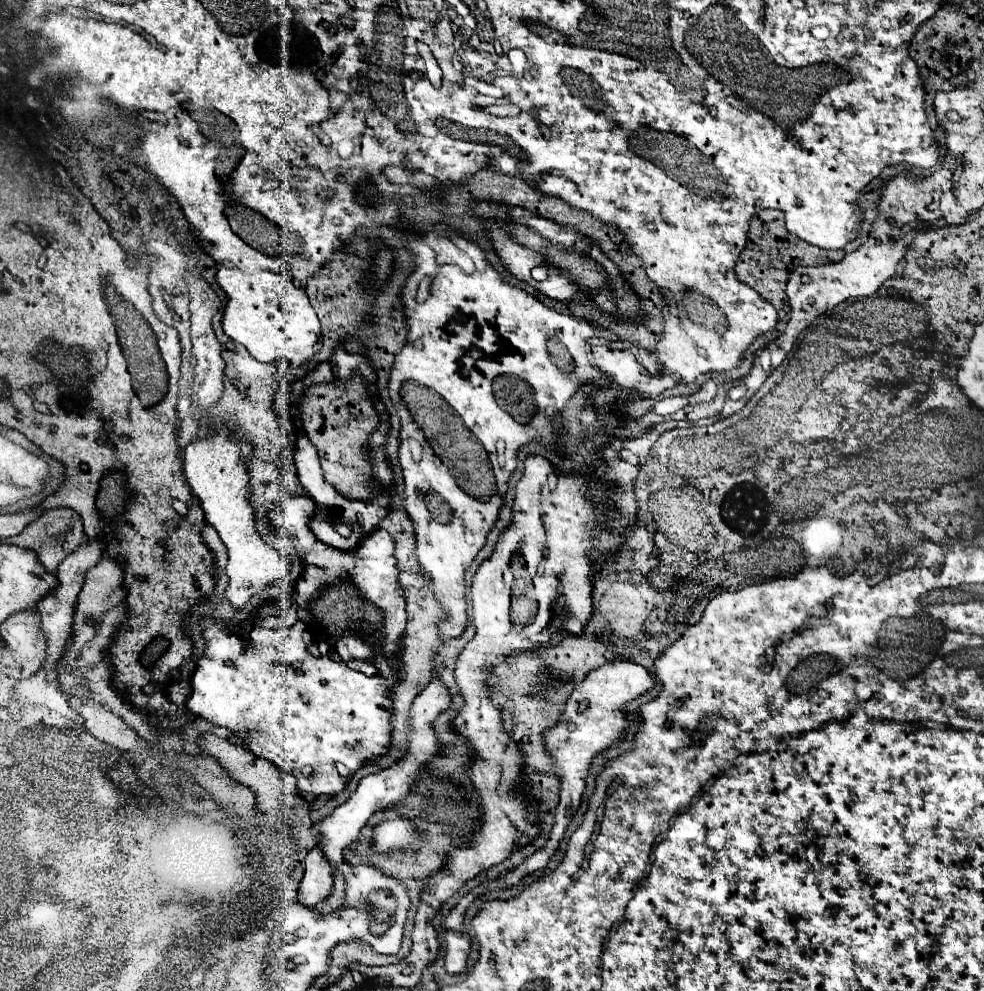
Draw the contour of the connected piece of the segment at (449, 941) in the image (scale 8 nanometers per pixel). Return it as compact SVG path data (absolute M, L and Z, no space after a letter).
M446 931L446 971L450 975L466 971L470 953L470 941L462 941L462 931Z

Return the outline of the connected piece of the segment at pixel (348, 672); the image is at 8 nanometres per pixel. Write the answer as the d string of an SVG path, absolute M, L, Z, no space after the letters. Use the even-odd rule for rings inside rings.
M218 621L214 625L202 625L204 627L204 639L206 639L206 653L204 657L198 661L198 667L196 667L196 673L190 681L190 687L192 687L192 693L186 701L186 707L194 713L194 715L200 715L208 721L212 721L214 725L218 727L228 727L230 731L234 731L236 735L240 735L244 741L246 741L246 747L256 755L256 757L262 757L262 759L268 759L270 763L274 763L278 769L282 769L284 773L290 773L298 779L298 789L302 793L302 797L308 801L308 803L314 803L316 799L320 797L334 797L340 793L340 773L336 769L338 763L344 763L348 769L352 771L358 771L360 767L364 767L368 761L374 761L382 755L388 753L388 747L390 747L390 741L392 741L392 727L390 727L390 717L392 717L392 699L390 699L390 687L394 683L396 677L366 677L364 673L360 671L354 671L350 669L344 661L334 661L332 655L328 653L336 653L336 643L332 643L332 637L328 635L322 635L322 633L316 633L314 629L310 629L306 623L302 621L296 621L294 625L290 627L282 627L282 629L264 629L264 627L242 627L235 632L230 631L228 625L218 625ZM248 634L251 638L250 645L248 645L248 651L246 645L244 645L244 639L242 635ZM308 645L316 647L318 649L318 657L314 657L310 651L308 651Z

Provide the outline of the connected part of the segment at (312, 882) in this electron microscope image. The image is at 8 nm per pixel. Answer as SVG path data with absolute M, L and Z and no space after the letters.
M314 847L306 855L306 873L300 883L296 901L308 909L314 909L330 895L332 881L334 881L334 875L332 875L330 863L324 859L322 851Z

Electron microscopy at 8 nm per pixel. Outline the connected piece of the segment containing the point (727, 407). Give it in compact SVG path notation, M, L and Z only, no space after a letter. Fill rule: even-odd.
M727 398L723 410L721 411L720 415L718 416L718 419L724 419L731 415L733 415L735 412L737 413L740 411L744 405L746 404L745 399L740 399L738 401L733 401L730 398Z

